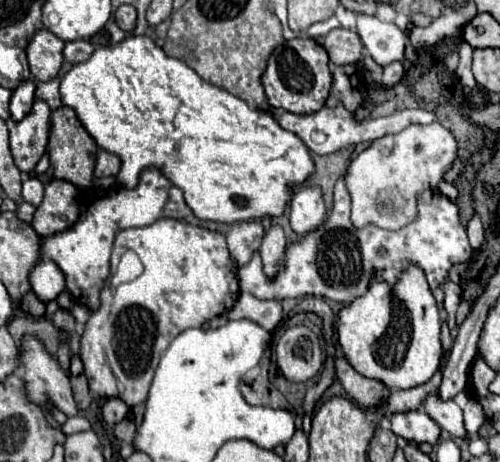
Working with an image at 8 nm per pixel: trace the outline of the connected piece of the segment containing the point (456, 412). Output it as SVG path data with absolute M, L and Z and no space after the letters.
M432 394L424 402L424 410L430 414L430 418L434 418L440 424L442 430L450 432L454 438L468 438L462 420L462 410L454 400L444 402L438 398L438 394Z

